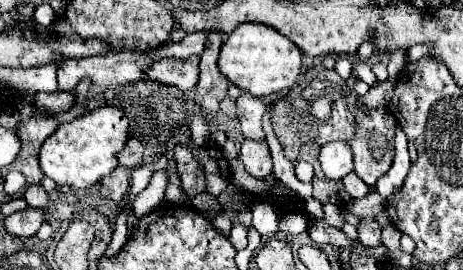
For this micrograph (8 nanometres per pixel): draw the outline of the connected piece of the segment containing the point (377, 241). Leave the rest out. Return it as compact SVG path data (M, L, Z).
M362 219L356 229L358 229L358 239L360 239L364 245L370 245L370 247L382 245L380 227L378 227L378 223L376 223L374 219Z

